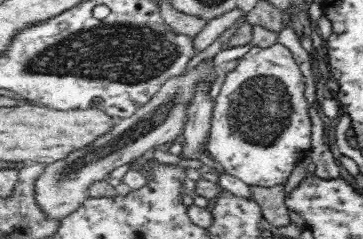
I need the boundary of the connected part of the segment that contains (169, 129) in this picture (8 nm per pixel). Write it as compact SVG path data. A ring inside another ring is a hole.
M212 59L203 60L186 75L177 75L167 80L159 88L159 92L155 93L147 104L143 104L143 108L139 108L129 118L115 121L114 125L104 135L95 138L93 143L71 151L62 159L45 164L33 184L33 198L41 212L49 220L62 221L77 208L81 208L81 204L89 197L87 191L93 184L105 181L119 166L133 162L149 148L170 140L179 141L186 122L185 107L193 96L194 84L205 79L210 88L211 85L218 84L220 78L218 73L213 74Z

